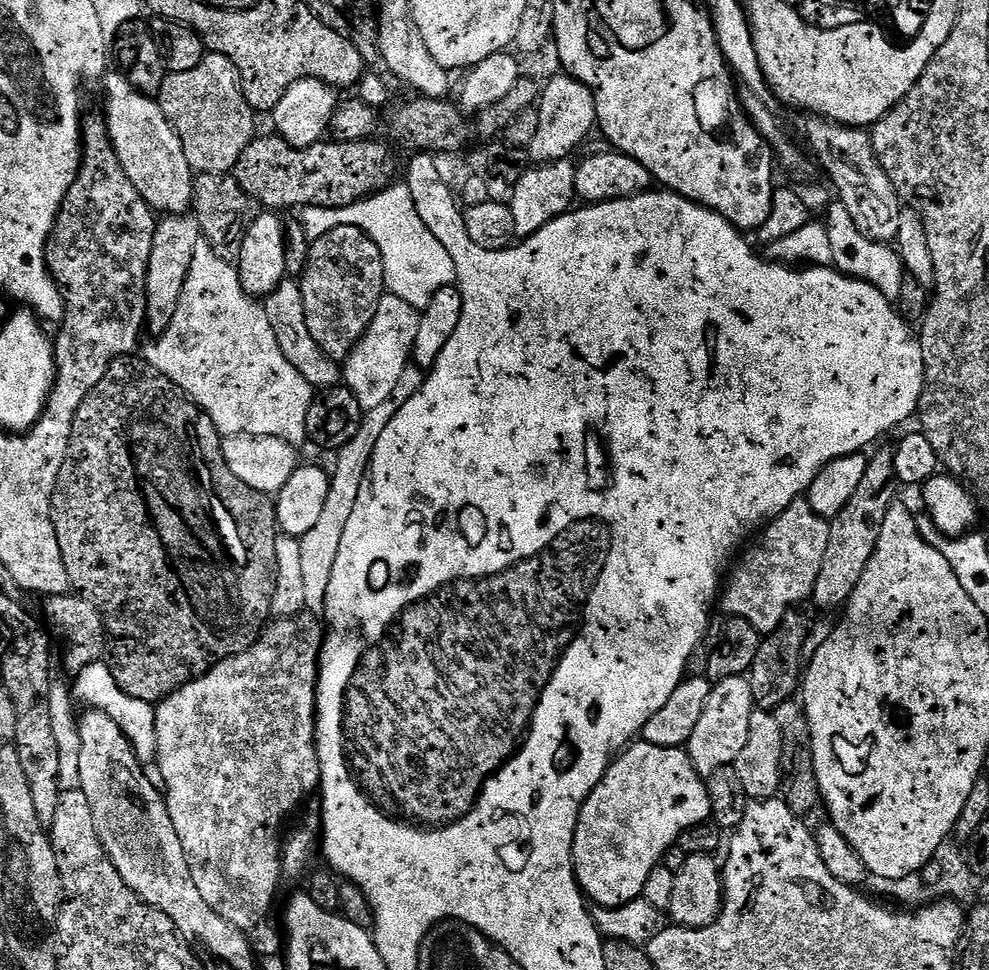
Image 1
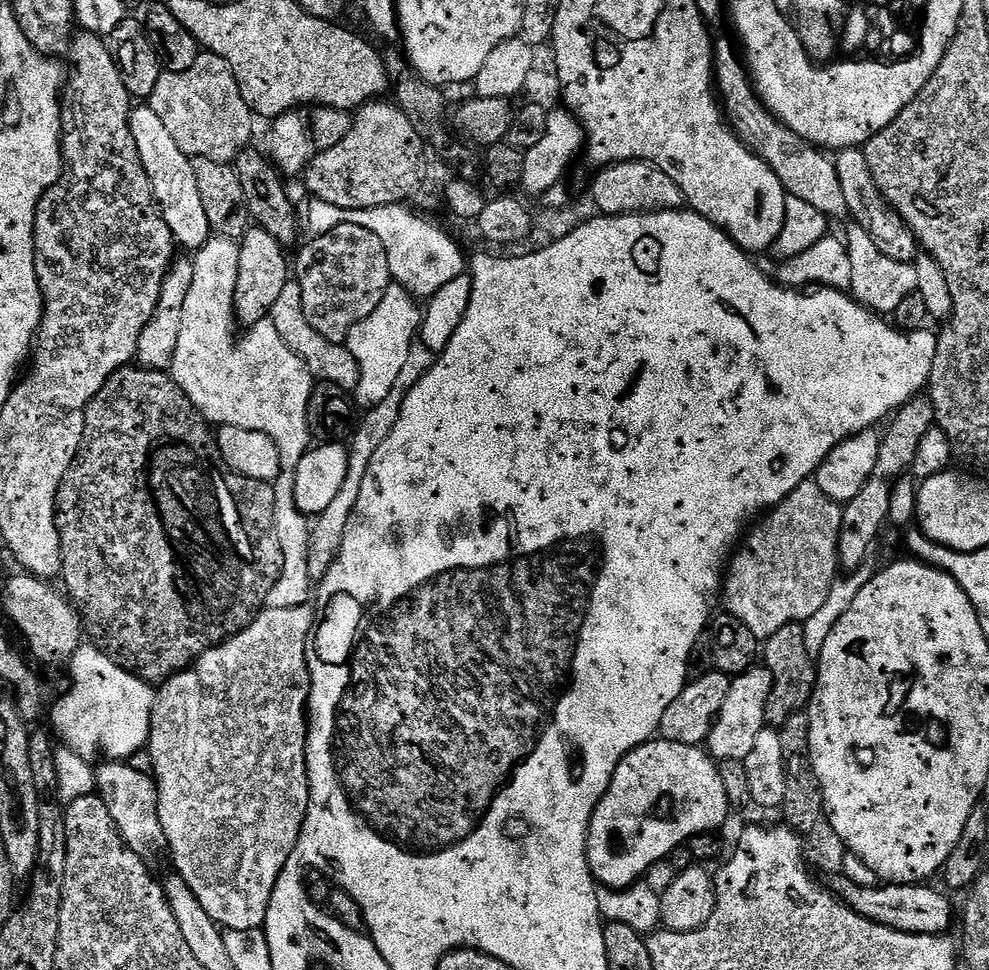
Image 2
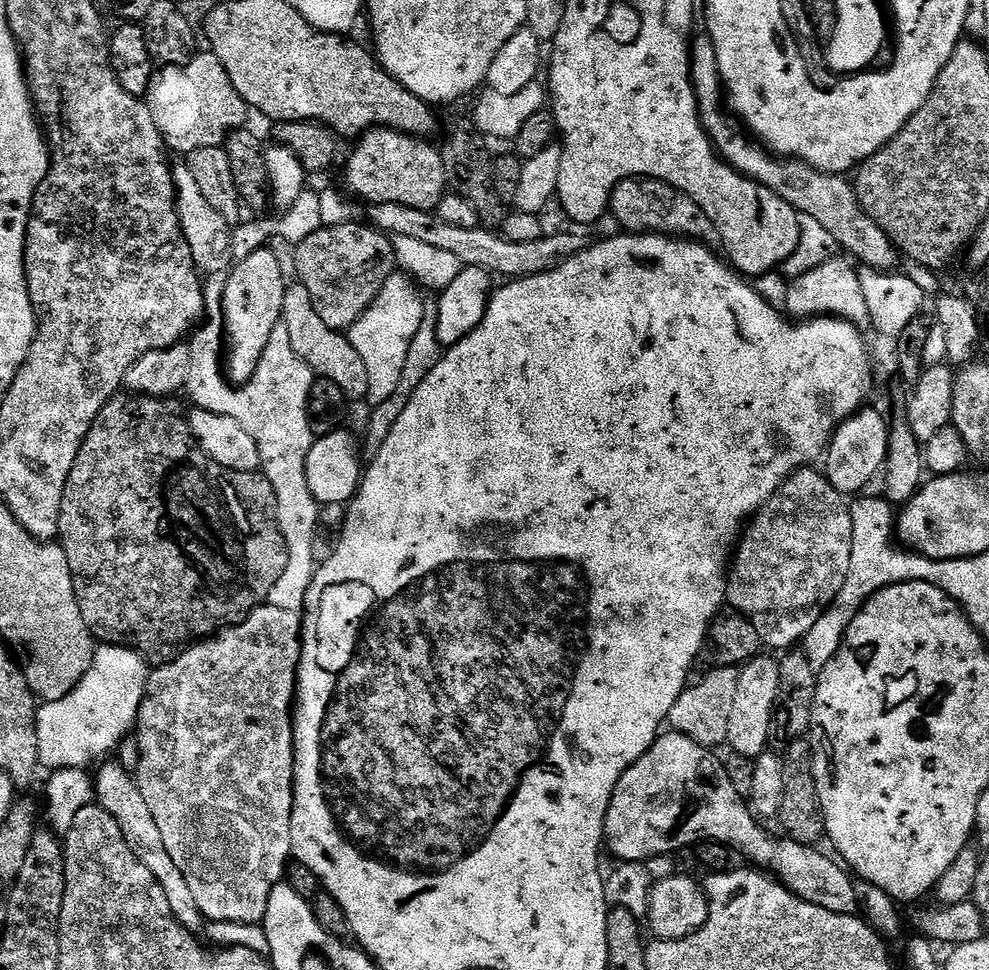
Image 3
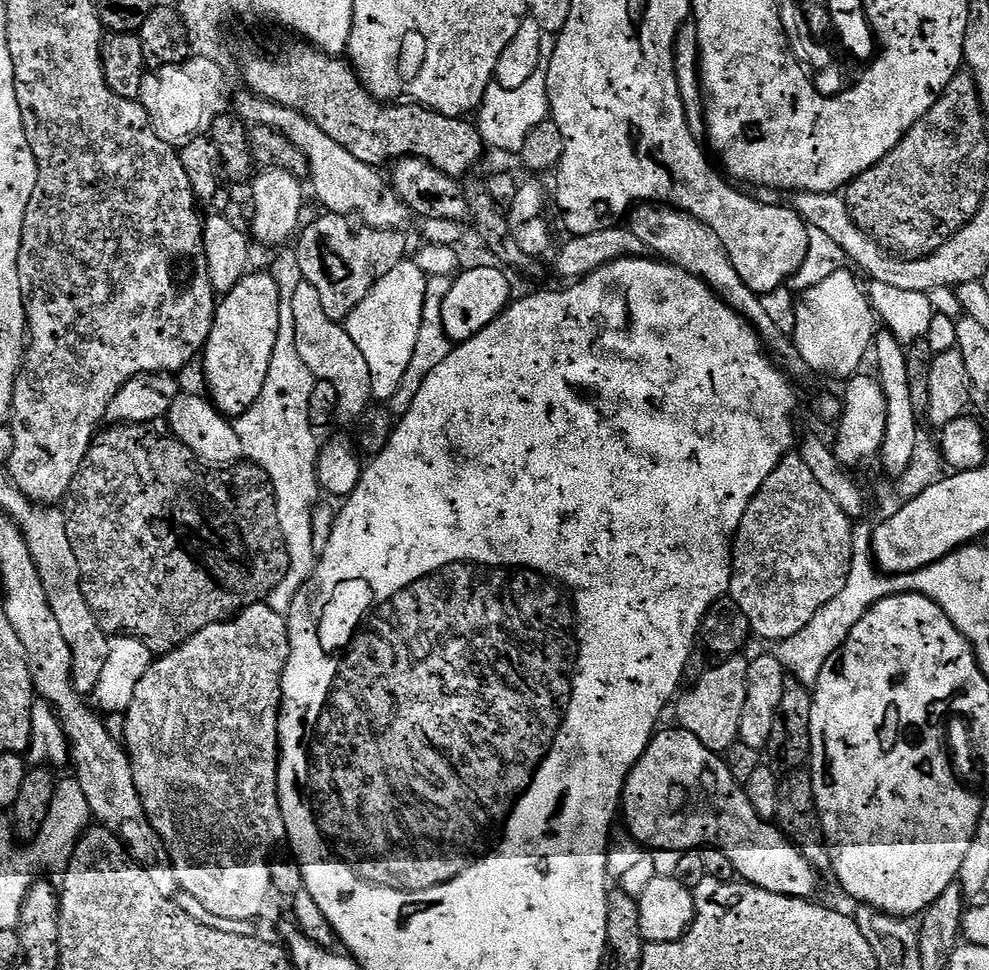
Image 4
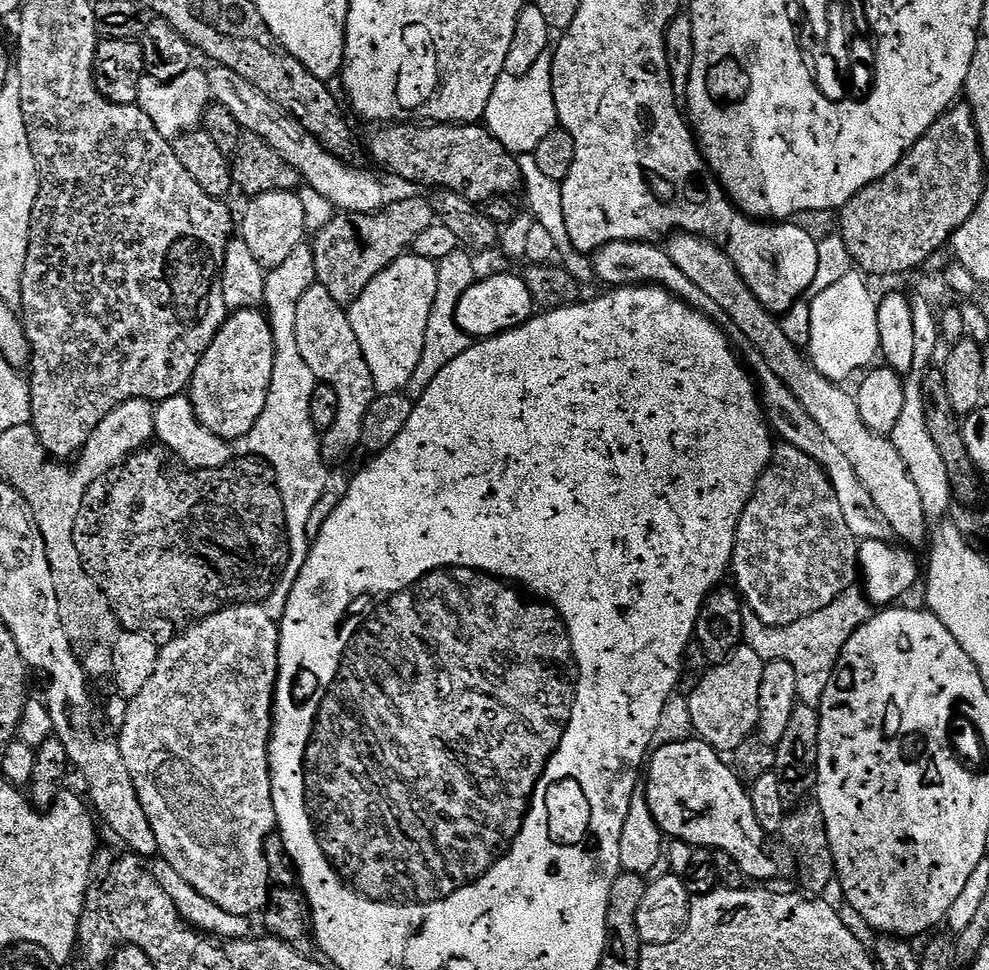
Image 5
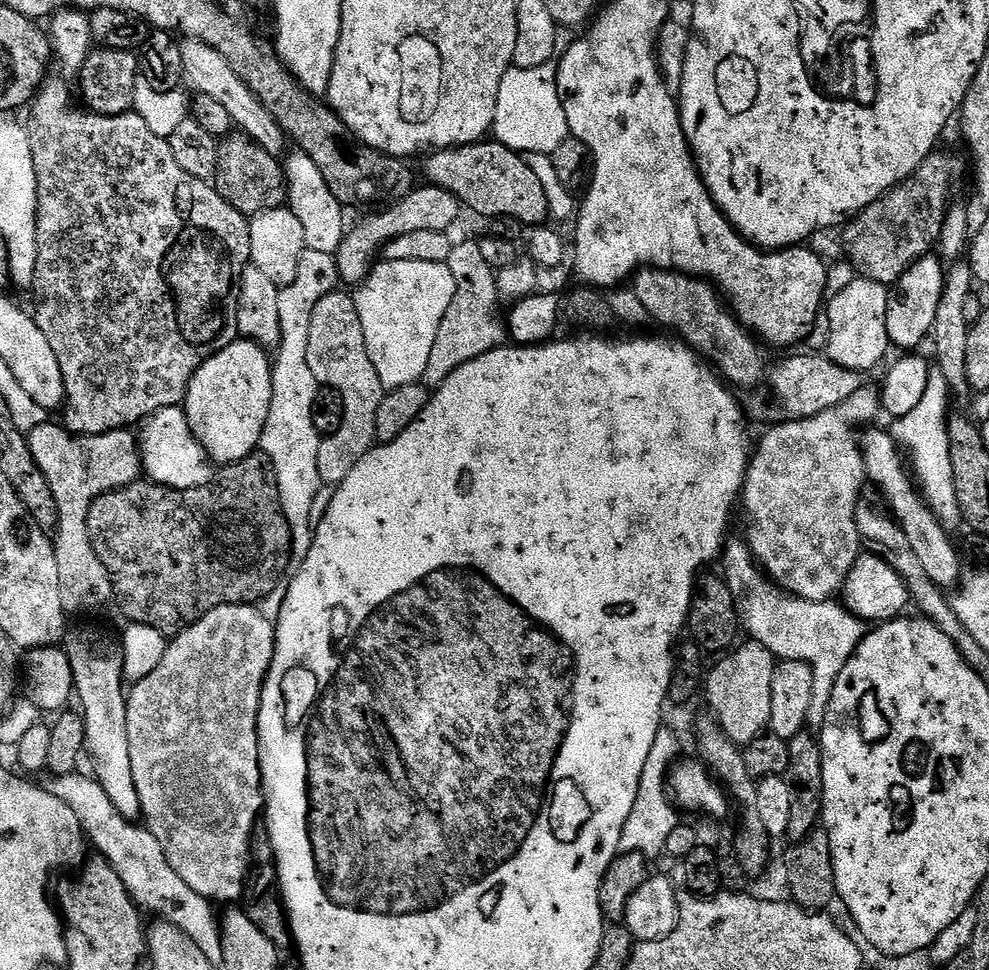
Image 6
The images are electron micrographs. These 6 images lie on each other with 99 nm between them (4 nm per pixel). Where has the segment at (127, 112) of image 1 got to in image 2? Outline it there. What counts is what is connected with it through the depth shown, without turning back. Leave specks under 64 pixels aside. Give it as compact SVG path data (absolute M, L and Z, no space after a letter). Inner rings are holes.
M136 107L131 109L128 128L132 131L132 138L136 143L140 165L148 175L153 201L158 205L166 226L170 226L173 241L179 247L181 244L184 248L199 250L208 243L213 231L210 222L207 221L201 195L198 194L191 159L180 149L178 142L170 138L166 126L162 126L162 118L154 114L152 107Z

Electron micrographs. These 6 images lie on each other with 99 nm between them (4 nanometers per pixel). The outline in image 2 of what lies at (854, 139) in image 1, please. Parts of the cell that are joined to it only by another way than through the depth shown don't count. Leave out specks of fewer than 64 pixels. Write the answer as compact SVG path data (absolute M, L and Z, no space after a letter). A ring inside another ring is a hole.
M841 148L835 153L834 163L838 182L842 186L842 195L846 198L848 216L856 219L855 227L868 234L871 241L887 257L895 262L912 264L918 256L916 235L908 231L904 219L889 206L884 195L878 190L863 151L860 148Z

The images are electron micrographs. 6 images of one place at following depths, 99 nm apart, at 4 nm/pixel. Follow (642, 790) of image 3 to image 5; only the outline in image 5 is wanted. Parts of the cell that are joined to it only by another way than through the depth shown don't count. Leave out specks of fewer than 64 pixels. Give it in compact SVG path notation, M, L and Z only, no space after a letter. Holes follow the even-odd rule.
M691 738L692 740L672 740L669 744L664 744L660 749L657 747L655 751L651 753L650 759L646 764L646 784L648 780L648 788L643 789L644 797L648 799L648 806L650 808L650 814L654 816L654 822L660 827L660 831L664 833L665 837L681 840L687 844L692 845L693 849L697 848L710 848L718 852L725 852L730 854L730 858L739 868L741 874L744 875L749 881L752 882L768 882L764 880L776 880L783 874L787 868L790 868L790 860L787 855L779 847L775 848L771 844L773 842L770 839L769 834L759 825L757 815L754 814L754 808L751 805L751 798L749 796L749 789L736 777L732 772L731 763L721 753L712 749L706 741L699 738Z

